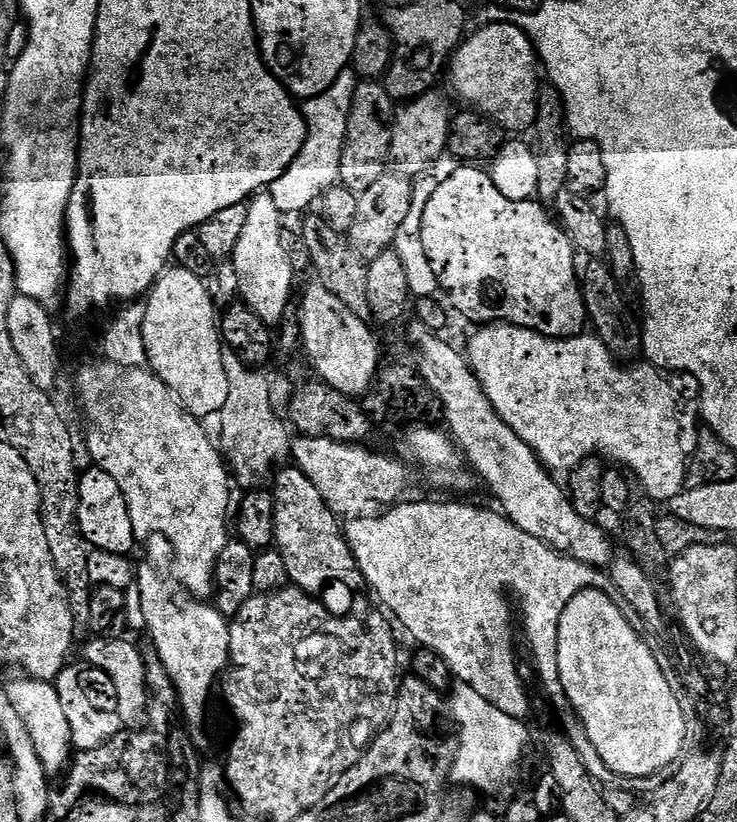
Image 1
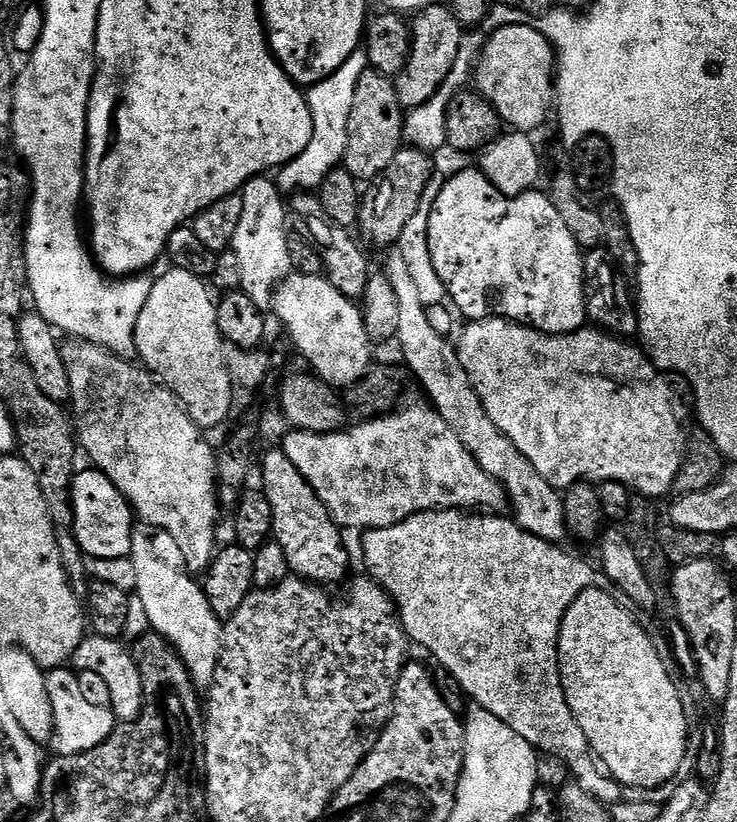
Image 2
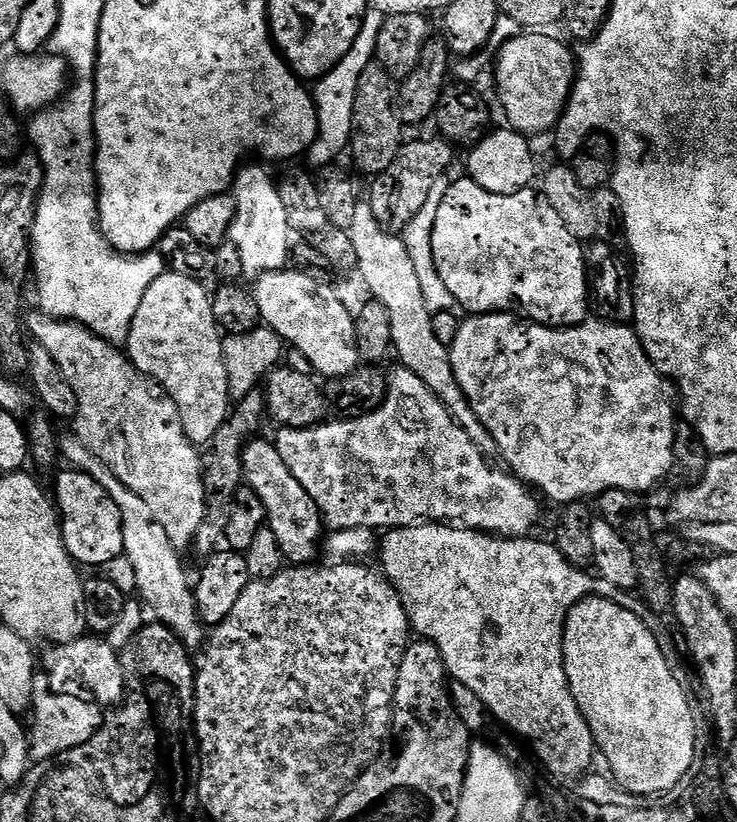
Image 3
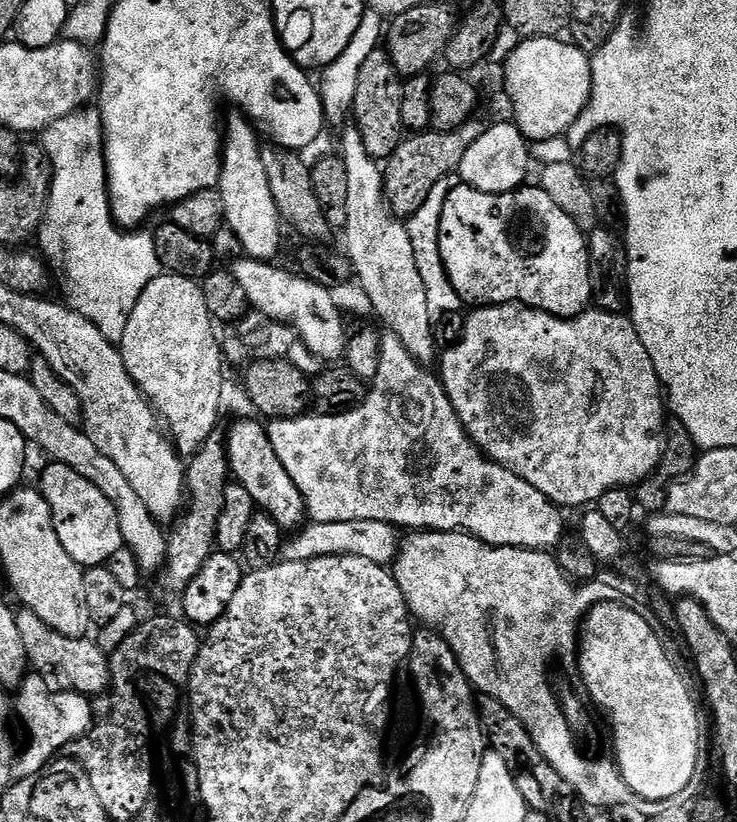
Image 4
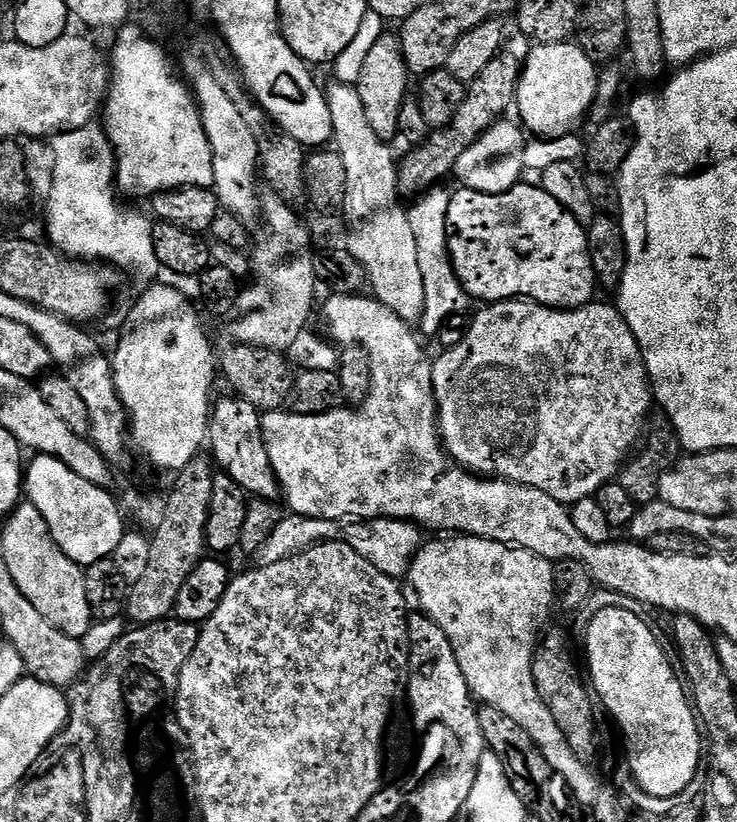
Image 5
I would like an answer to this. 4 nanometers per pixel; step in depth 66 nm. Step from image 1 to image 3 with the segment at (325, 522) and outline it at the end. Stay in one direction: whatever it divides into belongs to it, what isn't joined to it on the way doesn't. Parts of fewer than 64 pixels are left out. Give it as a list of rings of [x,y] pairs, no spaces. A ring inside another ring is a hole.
[[[253,438],[244,446],[244,480],[262,498],[266,506],[268,522],[266,527],[274,530],[278,537],[278,546],[282,546],[285,561],[292,566],[308,566],[316,555],[321,555],[322,541],[326,536],[326,525],[314,498],[306,494],[302,482],[290,474],[290,466],[282,462],[275,443],[271,439]]]

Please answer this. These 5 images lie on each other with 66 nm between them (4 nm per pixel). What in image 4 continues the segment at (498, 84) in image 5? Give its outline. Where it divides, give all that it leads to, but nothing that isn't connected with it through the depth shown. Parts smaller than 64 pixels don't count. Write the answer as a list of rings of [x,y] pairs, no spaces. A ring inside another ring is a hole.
[[[473,118],[449,132],[425,130],[401,140],[398,150],[394,150],[394,154],[388,157],[383,169],[384,196],[396,217],[407,218],[414,215],[418,206],[426,202],[434,185],[459,169],[463,155],[474,146],[474,142],[478,142],[485,129],[485,122],[480,121],[480,118]]]

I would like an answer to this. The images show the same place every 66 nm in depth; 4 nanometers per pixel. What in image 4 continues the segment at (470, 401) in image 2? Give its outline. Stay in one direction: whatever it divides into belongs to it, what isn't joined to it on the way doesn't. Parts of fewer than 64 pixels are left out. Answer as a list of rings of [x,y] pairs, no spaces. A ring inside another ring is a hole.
[[[348,127],[343,129],[342,151],[346,182],[350,189],[350,195],[346,198],[346,222],[342,229],[342,235],[348,239],[346,255],[352,262],[355,279],[360,279],[373,310],[384,319],[387,331],[400,339],[419,364],[431,365],[431,360],[437,359],[436,336],[432,333],[434,318],[426,302],[426,286],[422,286],[418,262],[414,262],[414,246],[410,246],[408,225],[397,218],[388,205],[381,165],[366,150],[359,129]]]

